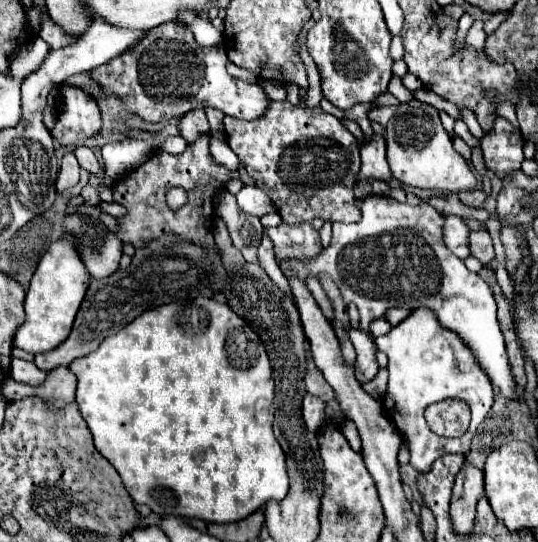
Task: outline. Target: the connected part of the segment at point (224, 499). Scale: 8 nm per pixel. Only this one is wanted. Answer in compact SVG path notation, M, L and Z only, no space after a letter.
M197 296L191 302L171 302L171 304L163 304L159 308L147 310L141 316L137 316L131 324L127 324L123 330L119 330L117 334L105 338L95 352L71 362L69 370L77 376L77 406L93 434L95 448L119 472L129 496L137 504L147 504L157 514L173 514L173 516L185 516L185 518L199 518L205 522L229 524L229 522L239 522L247 518L249 514L265 506L269 500L285 498L289 490L289 476L287 476L287 466L283 460L283 450L273 434L275 380L271 372L271 362L255 330L247 326L243 318L233 314L227 304Z

